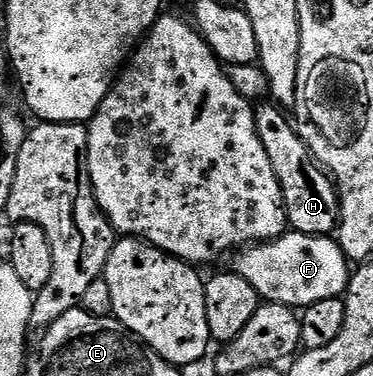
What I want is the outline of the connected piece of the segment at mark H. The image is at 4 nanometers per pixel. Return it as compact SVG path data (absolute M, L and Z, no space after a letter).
M260 104L255 109L255 126L281 187L288 226L294 232L310 237L334 234L339 224L339 190L335 188L330 173L320 165L319 160L311 153L311 148L299 136L288 114L286 117L283 114L286 112L278 104L270 104Z

